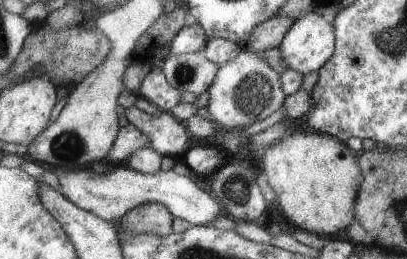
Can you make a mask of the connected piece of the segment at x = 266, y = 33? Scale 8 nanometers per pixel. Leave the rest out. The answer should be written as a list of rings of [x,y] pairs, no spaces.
[[[291,16],[272,17],[257,26],[249,42],[244,45],[245,50],[261,54],[269,48],[279,48],[293,24],[296,24],[296,20]]]

